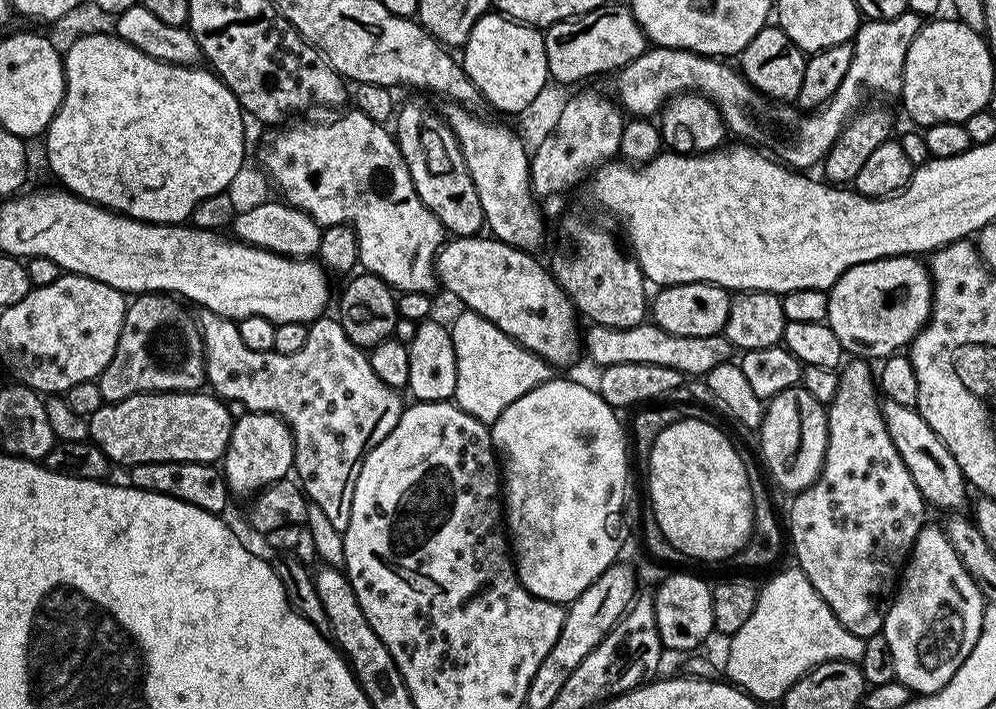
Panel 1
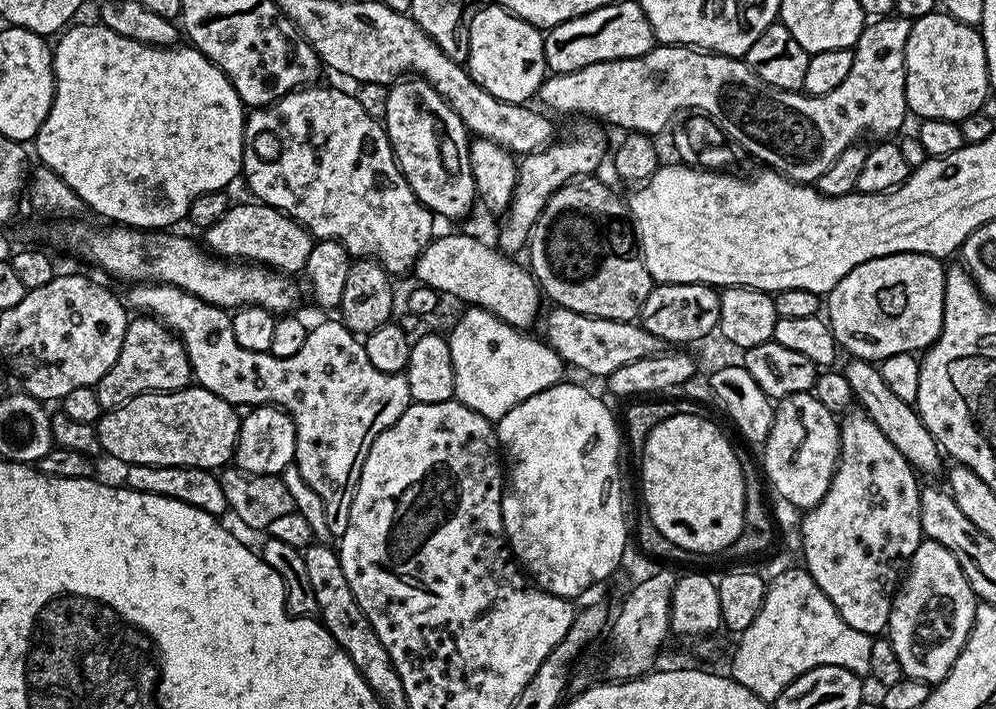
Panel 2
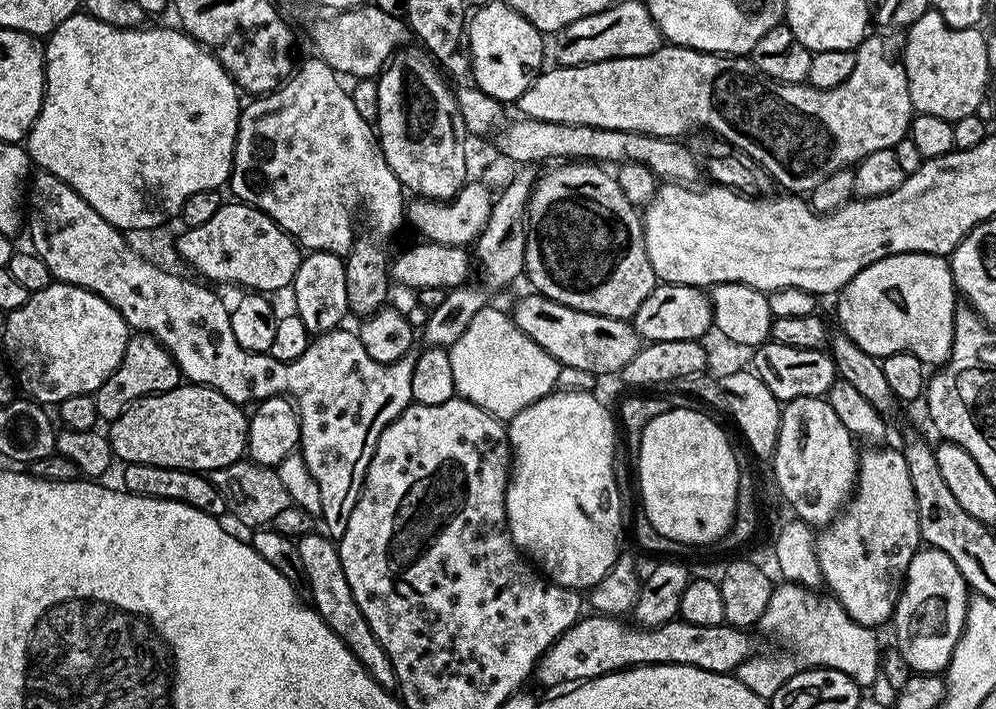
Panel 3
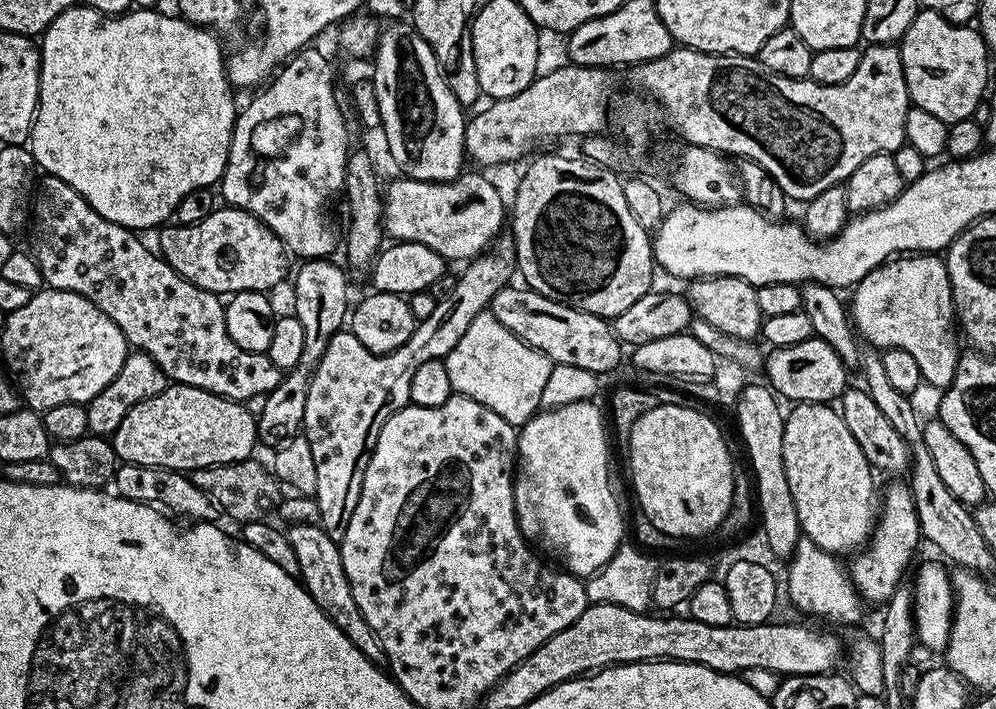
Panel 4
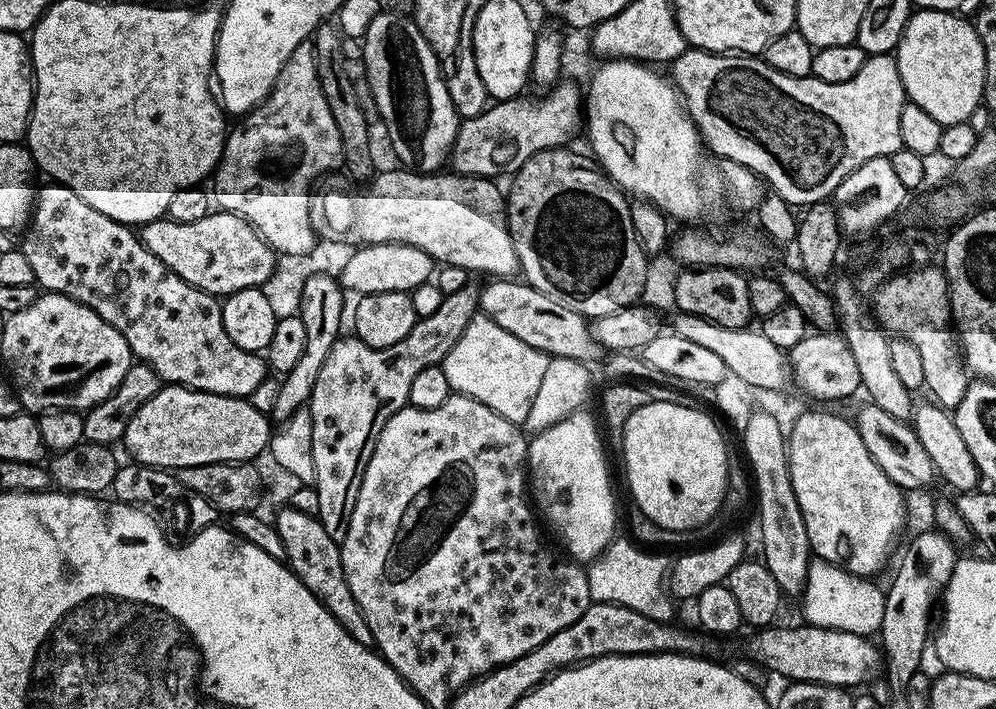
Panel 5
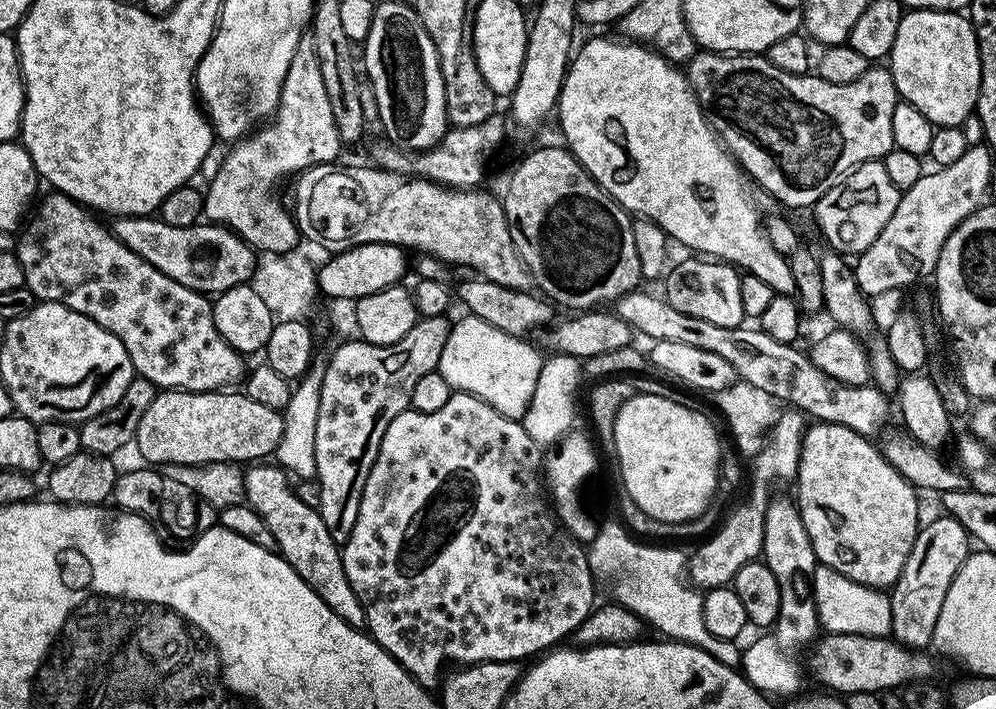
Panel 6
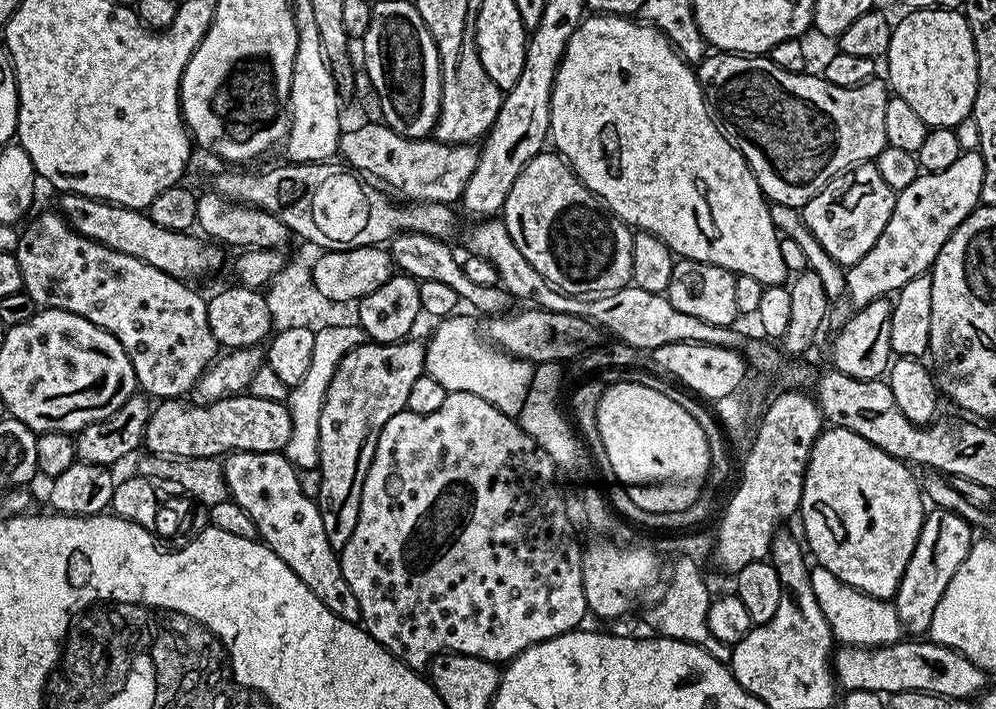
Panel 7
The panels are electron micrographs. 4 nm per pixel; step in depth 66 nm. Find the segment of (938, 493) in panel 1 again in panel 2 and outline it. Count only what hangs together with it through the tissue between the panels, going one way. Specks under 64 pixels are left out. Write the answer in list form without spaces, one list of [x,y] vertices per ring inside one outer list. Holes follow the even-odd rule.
[[[852,358],[847,362],[849,364],[843,365],[842,368],[846,382],[850,382],[853,397],[858,404],[860,400],[859,407],[874,422],[874,426],[878,426],[878,430],[882,430],[882,434],[886,434],[886,438],[890,438],[890,442],[894,442],[895,448],[907,458],[917,473],[938,471],[942,449],[930,434],[930,430],[926,430],[920,413],[916,411],[915,407],[902,402],[902,398],[897,398],[890,391],[890,386],[886,386],[886,382],[882,382],[879,367],[873,361]]]

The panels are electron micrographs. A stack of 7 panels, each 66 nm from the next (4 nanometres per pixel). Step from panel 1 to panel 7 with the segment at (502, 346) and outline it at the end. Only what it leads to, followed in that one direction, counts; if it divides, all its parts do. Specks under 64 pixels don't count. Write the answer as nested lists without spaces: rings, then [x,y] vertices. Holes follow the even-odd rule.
[[[453,314],[441,319],[432,337],[428,340],[428,349],[422,352],[424,371],[434,382],[442,382],[447,392],[465,392],[478,394],[490,406],[502,410],[502,414],[516,418],[526,402],[530,390],[534,365],[530,360],[520,360],[509,356],[493,346],[483,335],[475,336],[468,328],[460,325],[459,315]]]

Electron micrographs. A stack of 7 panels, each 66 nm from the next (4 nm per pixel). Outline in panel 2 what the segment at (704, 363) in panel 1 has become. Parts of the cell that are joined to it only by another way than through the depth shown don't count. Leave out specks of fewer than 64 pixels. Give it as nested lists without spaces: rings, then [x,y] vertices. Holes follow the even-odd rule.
[[[559,306],[551,310],[552,312],[548,316],[546,314],[543,317],[546,326],[545,341],[551,345],[567,365],[571,367],[573,365],[592,376],[607,378],[621,366],[629,365],[630,362],[640,361],[644,357],[654,356],[663,351],[663,341],[657,338],[656,335],[650,334],[639,323],[614,319],[598,319],[593,316],[578,314],[576,311],[566,310]]]

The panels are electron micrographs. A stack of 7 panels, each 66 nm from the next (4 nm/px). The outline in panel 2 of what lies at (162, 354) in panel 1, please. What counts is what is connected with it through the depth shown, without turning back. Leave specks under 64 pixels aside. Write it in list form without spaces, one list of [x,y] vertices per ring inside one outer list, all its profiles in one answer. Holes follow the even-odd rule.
[[[140,314],[129,319],[128,329],[122,338],[122,350],[114,366],[95,385],[98,402],[106,410],[124,404],[144,392],[177,392],[193,383],[192,367],[184,349],[184,342],[159,320]]]

